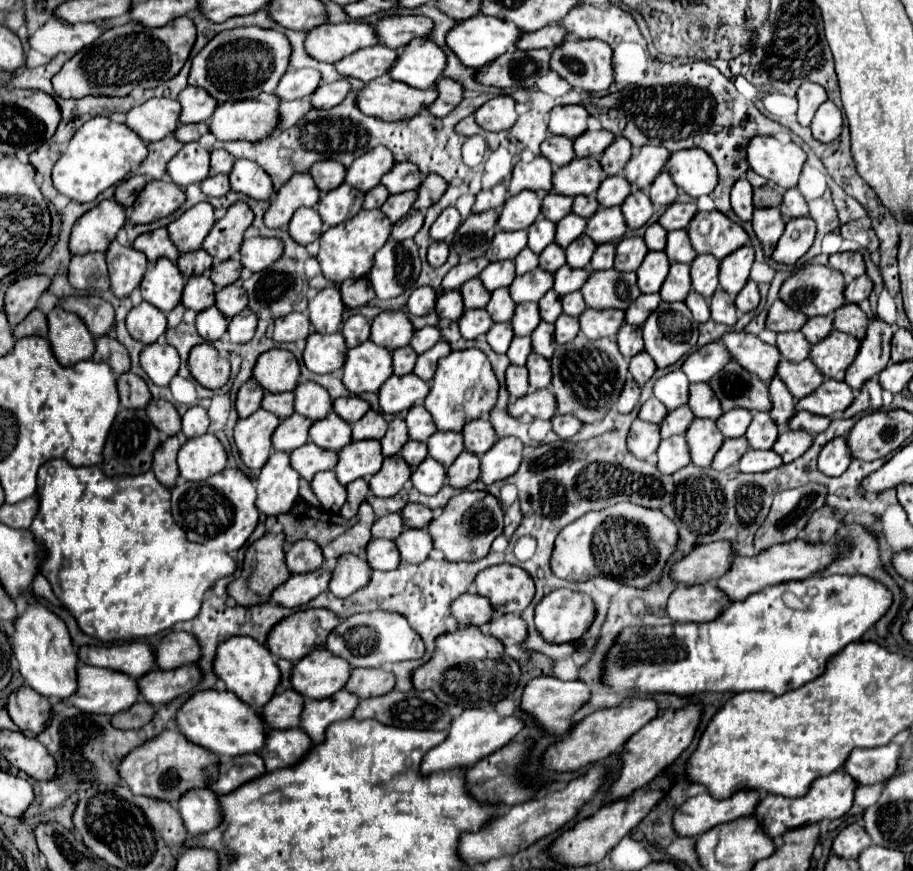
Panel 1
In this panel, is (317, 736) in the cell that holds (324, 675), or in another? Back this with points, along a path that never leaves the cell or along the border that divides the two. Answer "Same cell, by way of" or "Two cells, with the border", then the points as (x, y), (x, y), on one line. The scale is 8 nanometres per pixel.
Two cells, with the border (306, 700), (331, 699), (332, 696), (336, 695), (336, 692), (340, 692), (340, 690), (345, 689)

